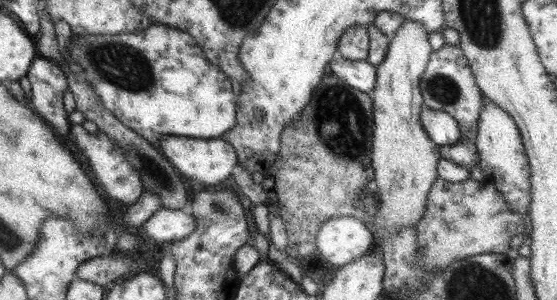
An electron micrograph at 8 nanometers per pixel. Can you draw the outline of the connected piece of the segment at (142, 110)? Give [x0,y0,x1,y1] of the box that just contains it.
[62,24,237,147]

